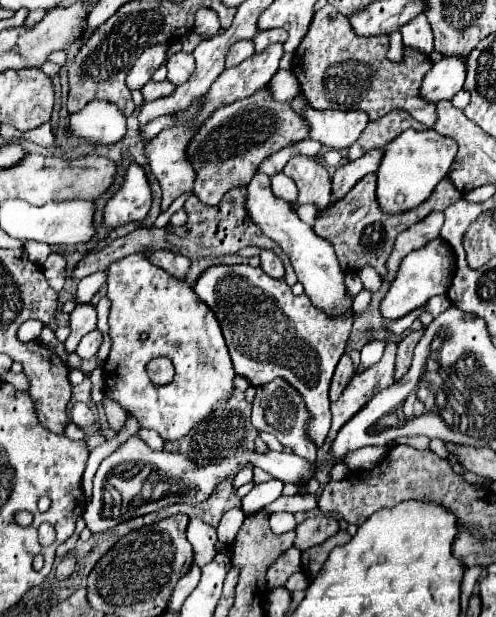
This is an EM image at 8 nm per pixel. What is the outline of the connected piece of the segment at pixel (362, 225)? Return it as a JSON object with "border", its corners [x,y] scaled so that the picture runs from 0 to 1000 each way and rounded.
{"border":[[[746,280],[730,293],[722,293],[690,326],[677,326],[673,332],[665,332],[665,339],[637,348],[633,374],[641,374],[645,384],[665,391],[665,397],[677,407],[677,417],[685,423],[690,439],[718,442],[730,433],[746,429],[746,433],[754,433],[762,439],[762,446],[774,446],[778,442],[778,420],[786,417],[786,404],[794,397],[798,381],[806,374],[831,368],[835,361],[851,358],[871,342],[895,342],[903,332],[911,332],[927,319],[931,319],[931,313],[923,313],[923,306],[915,306],[915,297],[899,287],[891,297],[883,297],[875,316],[859,329],[851,329],[847,335],[839,335],[839,339],[831,339],[823,345],[782,352],[762,339],[758,280]]]}

